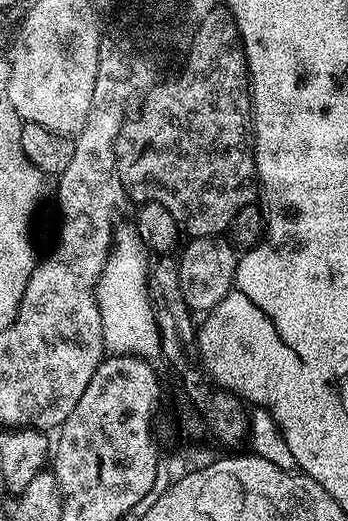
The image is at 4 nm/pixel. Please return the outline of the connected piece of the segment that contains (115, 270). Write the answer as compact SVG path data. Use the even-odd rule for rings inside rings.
M135 224L115 226L112 249L108 252L106 267L95 287L96 303L100 308L104 347L109 354L159 358L160 333L156 329L156 313L148 298L148 271L150 254L142 239L138 239Z

